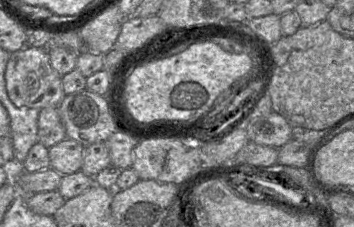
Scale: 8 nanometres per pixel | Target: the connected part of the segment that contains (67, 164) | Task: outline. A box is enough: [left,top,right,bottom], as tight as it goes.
[49,138,84,176]

